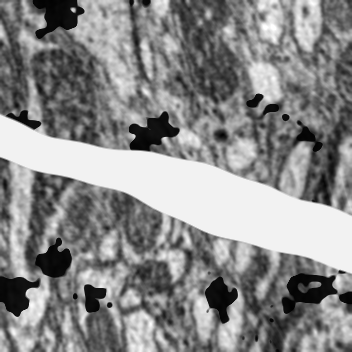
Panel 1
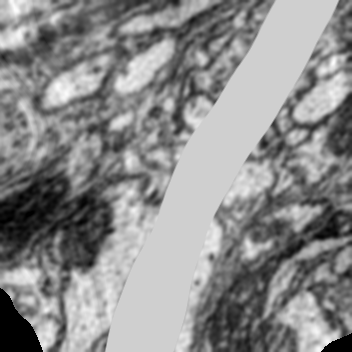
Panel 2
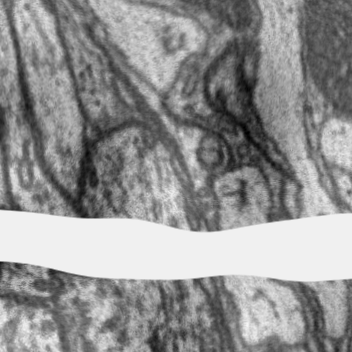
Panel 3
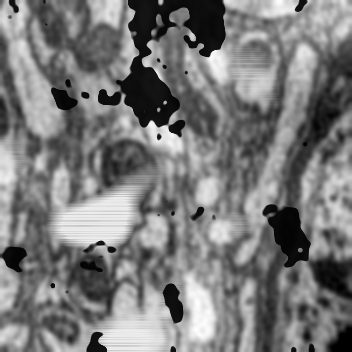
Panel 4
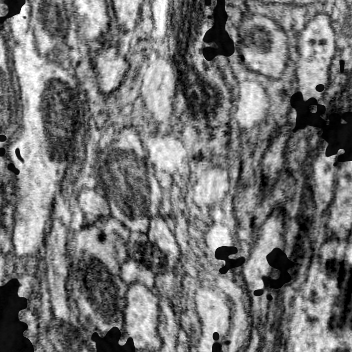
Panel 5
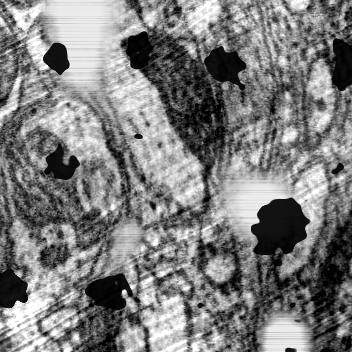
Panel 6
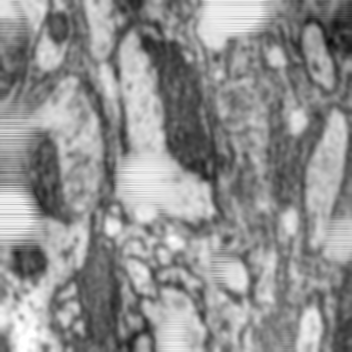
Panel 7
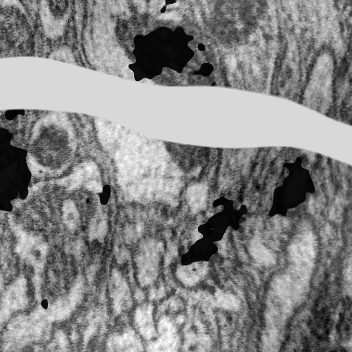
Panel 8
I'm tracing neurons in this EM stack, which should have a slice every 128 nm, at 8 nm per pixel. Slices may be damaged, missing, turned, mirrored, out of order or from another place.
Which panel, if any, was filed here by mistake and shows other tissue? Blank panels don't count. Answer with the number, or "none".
3

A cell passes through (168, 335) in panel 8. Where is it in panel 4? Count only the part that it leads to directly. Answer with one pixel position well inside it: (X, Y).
(125, 302)

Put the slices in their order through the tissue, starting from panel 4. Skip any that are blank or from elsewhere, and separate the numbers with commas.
4, 5, 1, 2, 8, 6, 7

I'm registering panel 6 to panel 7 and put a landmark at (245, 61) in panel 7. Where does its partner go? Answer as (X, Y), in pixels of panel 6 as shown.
(252, 54)

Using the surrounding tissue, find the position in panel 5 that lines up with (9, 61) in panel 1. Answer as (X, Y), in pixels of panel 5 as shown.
(11, 80)

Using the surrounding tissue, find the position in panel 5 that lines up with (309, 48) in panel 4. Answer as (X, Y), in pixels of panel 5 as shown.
(318, 45)

